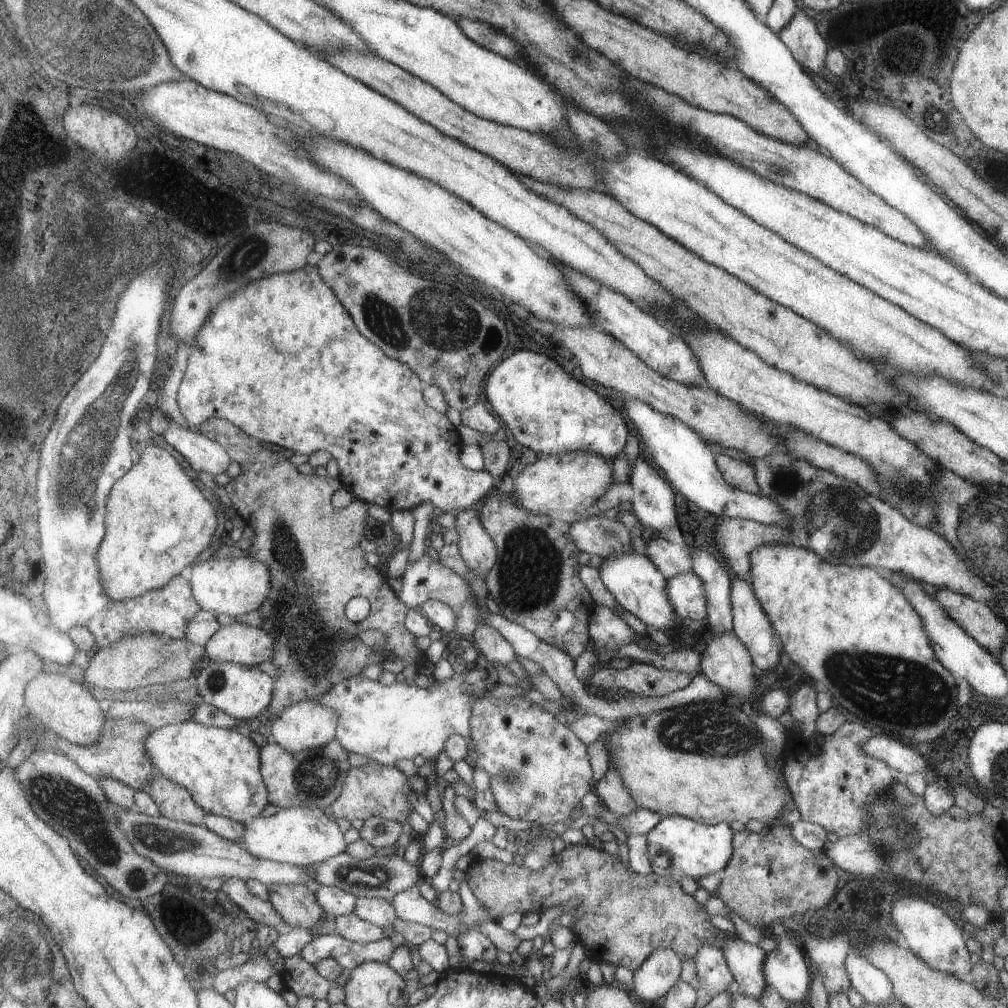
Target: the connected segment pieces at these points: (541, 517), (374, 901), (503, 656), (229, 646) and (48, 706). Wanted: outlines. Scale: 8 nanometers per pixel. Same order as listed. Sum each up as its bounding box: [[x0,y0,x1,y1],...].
[[478,490,597,660],[354,897,398,930],[471,623,518,666],[206,622,276,667],[25,671,109,746]]

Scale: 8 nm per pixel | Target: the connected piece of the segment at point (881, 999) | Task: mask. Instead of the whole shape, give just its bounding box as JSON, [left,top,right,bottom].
[843,949,895,1005]

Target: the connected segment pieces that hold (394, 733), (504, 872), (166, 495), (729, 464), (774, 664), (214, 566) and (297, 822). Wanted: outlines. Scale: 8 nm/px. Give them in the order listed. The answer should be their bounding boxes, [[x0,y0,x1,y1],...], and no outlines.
[[319,663,496,767],[466,844,735,971],[97,441,225,601],[715,454,759,494],[729,576,781,671],[190,556,272,618],[241,805,348,867]]

